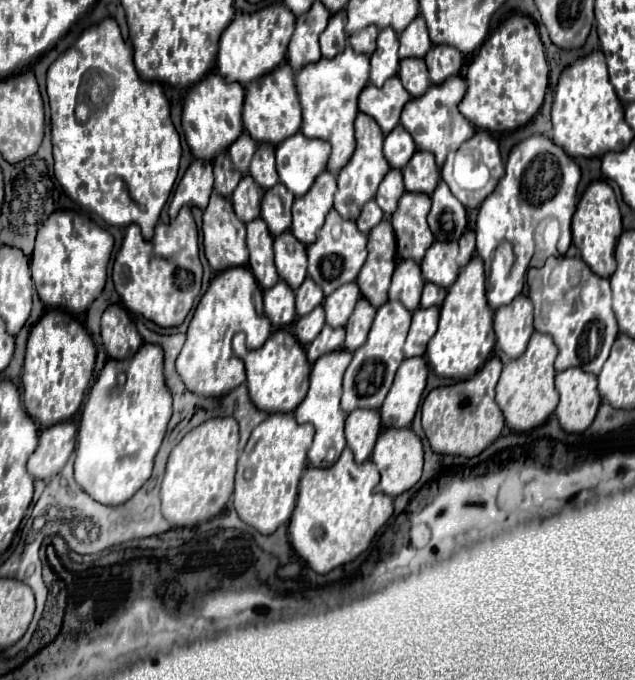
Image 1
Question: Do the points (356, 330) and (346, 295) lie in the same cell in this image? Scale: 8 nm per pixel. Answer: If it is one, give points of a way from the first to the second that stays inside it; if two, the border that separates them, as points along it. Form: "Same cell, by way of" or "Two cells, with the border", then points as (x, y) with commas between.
Two cells, with the border (344, 327), (347, 324), (347, 321), (349, 321), (349, 317), (351, 317), (351, 315), (353, 314), (357, 301), (362, 296)

